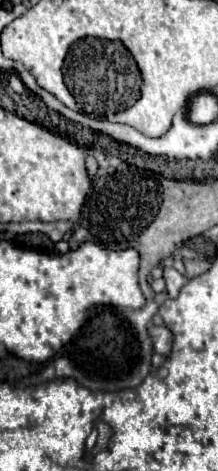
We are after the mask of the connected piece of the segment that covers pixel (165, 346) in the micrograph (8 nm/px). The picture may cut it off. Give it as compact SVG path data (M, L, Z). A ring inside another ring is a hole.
M152 326L150 328L150 334L154 338L154 350L158 354L164 354L164 356L170 356L172 354L172 332L166 328L166 326Z

